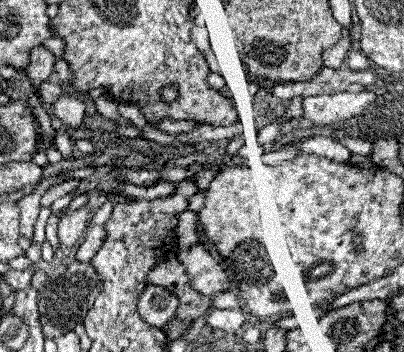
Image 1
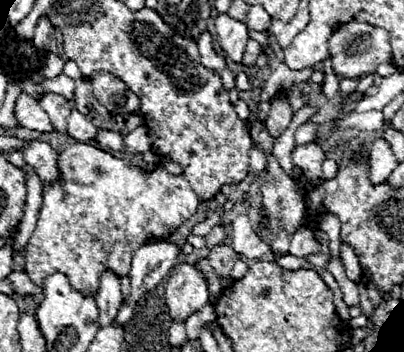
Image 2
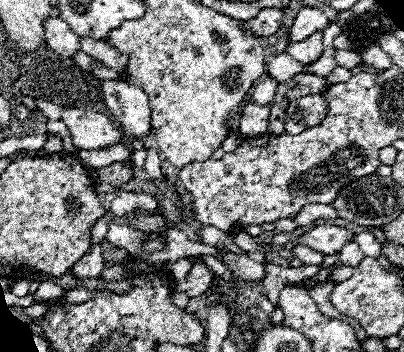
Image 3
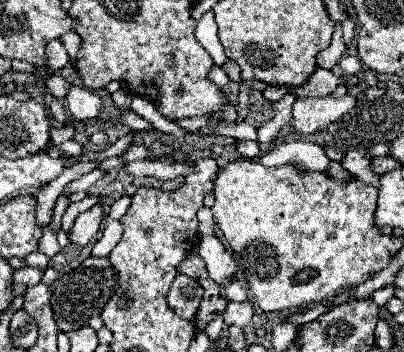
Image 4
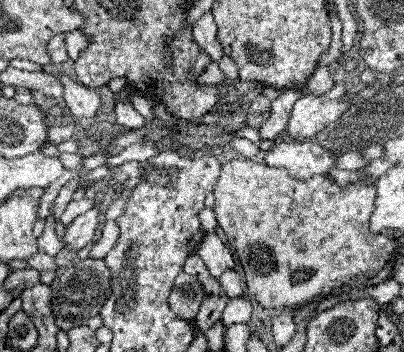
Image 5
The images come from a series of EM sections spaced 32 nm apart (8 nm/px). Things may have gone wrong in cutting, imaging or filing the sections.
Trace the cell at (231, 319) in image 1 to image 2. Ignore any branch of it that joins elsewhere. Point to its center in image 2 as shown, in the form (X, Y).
(79, 129)

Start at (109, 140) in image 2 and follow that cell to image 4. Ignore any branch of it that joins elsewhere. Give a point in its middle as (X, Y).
(233, 291)

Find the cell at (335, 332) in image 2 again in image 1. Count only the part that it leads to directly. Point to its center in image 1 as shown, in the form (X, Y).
(281, 23)

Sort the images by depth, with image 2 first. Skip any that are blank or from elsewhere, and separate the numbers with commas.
2, 3, 5, 4, 1

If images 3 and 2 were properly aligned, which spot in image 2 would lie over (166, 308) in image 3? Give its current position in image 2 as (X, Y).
(339, 177)

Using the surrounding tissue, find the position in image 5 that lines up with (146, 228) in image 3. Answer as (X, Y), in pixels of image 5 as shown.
(196, 100)

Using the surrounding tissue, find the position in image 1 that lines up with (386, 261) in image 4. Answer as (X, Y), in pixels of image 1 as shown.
(403, 255)

